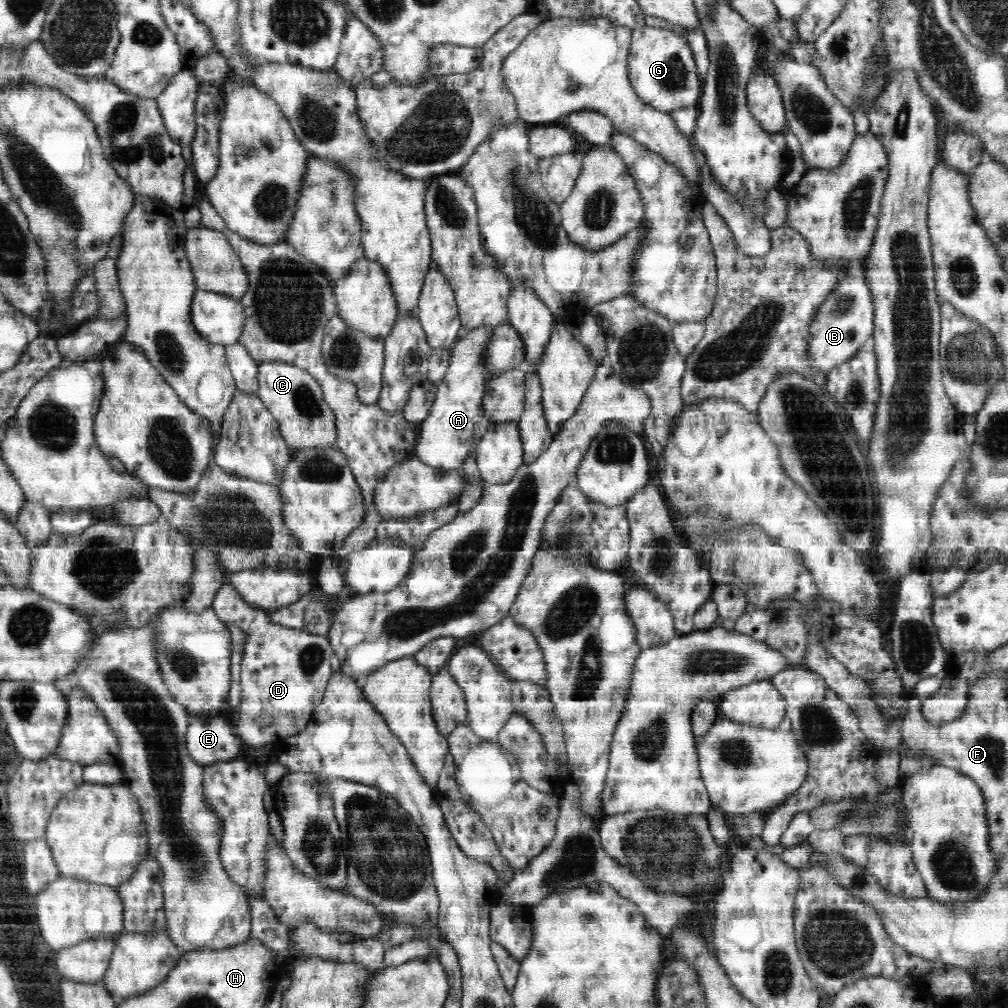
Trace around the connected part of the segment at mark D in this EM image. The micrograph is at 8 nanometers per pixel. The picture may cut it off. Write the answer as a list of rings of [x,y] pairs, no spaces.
[[[225,582],[216,593],[213,609],[220,620],[246,633],[247,642],[241,660],[240,674],[242,702],[239,705],[239,722],[235,727],[235,733],[246,747],[254,748],[257,752],[257,764],[263,766],[263,763],[270,762],[270,758],[275,759],[275,753],[271,755],[260,753],[265,744],[287,735],[298,734],[310,722],[314,709],[324,696],[329,676],[333,673],[332,662],[330,662],[333,649],[327,635],[312,634],[305,630],[274,624],[267,616],[267,610],[244,602],[239,592],[228,582]]]

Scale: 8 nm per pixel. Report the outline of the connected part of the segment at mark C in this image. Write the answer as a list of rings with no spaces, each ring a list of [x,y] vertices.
[[[268,362],[258,365],[257,395],[278,421],[279,432],[294,450],[333,448],[337,440],[336,417],[325,402],[323,390],[307,370],[288,362]]]

